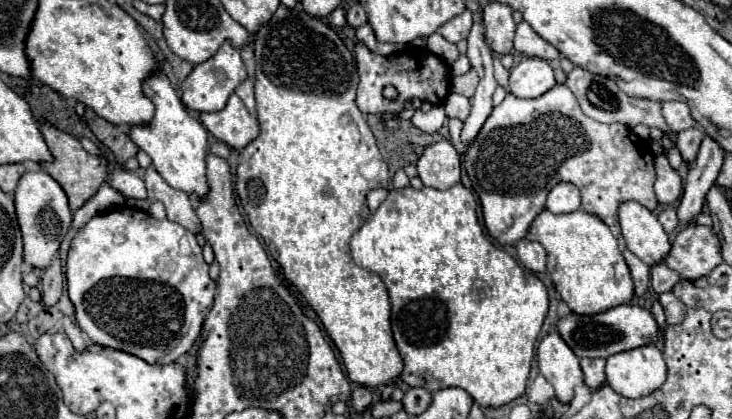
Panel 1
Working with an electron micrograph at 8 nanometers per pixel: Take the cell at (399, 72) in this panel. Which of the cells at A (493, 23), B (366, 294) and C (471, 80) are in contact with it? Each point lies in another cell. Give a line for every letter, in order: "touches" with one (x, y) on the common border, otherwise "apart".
A: apart
B: touches (356, 86)
C: touches (449, 84)

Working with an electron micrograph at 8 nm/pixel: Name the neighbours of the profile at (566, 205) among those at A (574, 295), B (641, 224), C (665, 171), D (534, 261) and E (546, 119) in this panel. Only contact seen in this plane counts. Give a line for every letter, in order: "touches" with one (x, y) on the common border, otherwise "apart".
A: touches (562, 213)
B: apart
C: apart
D: apart
E: touches (571, 184)

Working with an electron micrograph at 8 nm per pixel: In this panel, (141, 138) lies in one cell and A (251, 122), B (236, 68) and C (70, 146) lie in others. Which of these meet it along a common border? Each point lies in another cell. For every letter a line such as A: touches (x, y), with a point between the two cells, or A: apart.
A: touches (204, 127)
B: touches (183, 103)
C: apart

